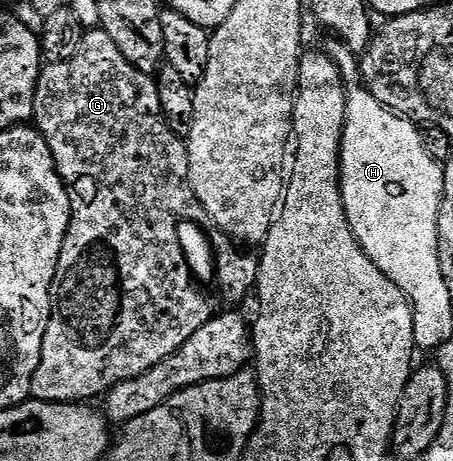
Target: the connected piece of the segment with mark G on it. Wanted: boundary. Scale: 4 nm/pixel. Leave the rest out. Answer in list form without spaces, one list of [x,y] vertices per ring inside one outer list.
[[[103,30],[85,31],[78,46],[77,53],[69,61],[57,64],[45,63],[40,69],[34,110],[32,111],[35,127],[46,138],[46,146],[50,146],[50,154],[56,163],[56,169],[64,182],[64,189],[70,198],[72,217],[66,230],[66,238],[62,242],[62,254],[58,258],[58,270],[52,283],[52,313],[46,326],[46,338],[42,338],[42,354],[38,362],[38,370],[34,370],[31,399],[50,402],[51,404],[79,404],[92,402],[92,399],[103,397],[115,384],[126,382],[130,378],[139,378],[164,360],[169,360],[206,322],[214,315],[212,300],[203,296],[196,287],[192,271],[184,257],[182,246],[178,242],[178,230],[181,220],[194,208],[192,185],[188,183],[188,145],[181,137],[170,130],[166,118],[162,114],[162,106],[158,102],[158,90],[155,79],[149,73],[130,66],[126,58],[122,58],[122,50],[114,46],[114,38]]]

